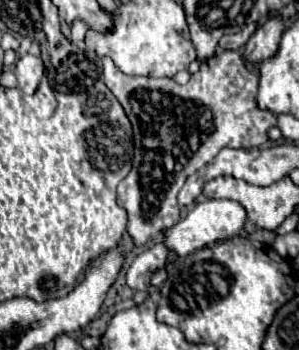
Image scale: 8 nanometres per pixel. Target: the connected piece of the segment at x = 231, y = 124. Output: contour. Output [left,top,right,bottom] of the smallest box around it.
[103,51,277,245]

